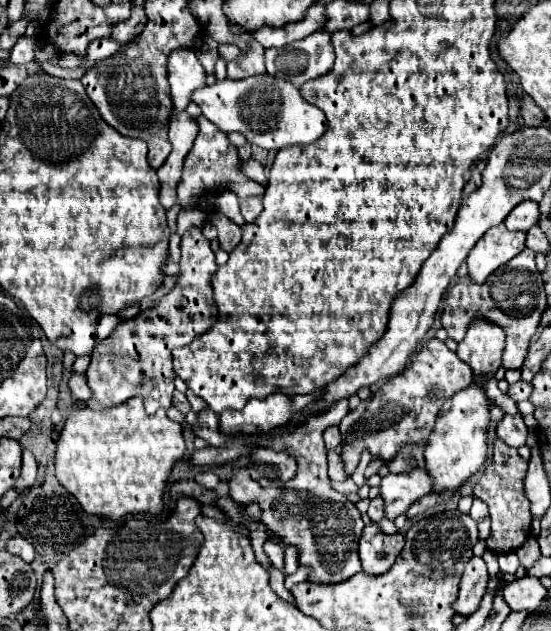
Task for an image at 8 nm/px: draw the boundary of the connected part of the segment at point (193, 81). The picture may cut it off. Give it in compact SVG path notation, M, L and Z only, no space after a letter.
M174 50L168 60L168 80L174 109L185 110L192 92L200 86L206 86L206 70L192 50Z

